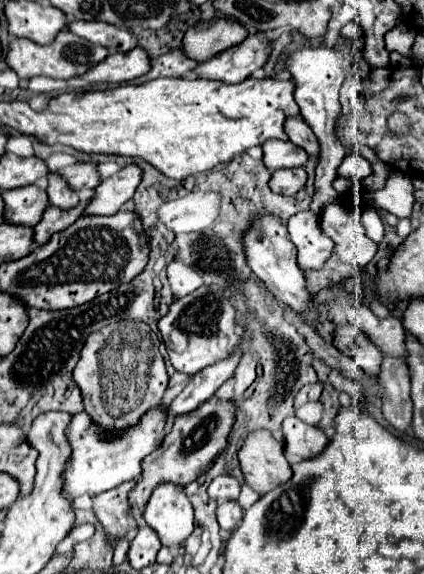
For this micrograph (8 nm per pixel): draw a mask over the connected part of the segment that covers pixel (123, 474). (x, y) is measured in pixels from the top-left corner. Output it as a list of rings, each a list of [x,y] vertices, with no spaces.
[[[161,403],[155,409],[149,409],[135,423],[135,427],[119,429],[115,433],[103,431],[103,427],[99,427],[87,413],[73,415],[73,421],[67,431],[69,445],[71,445],[73,453],[71,453],[65,473],[63,473],[65,497],[79,497],[83,493],[97,495],[101,491],[117,487],[123,481],[131,481],[133,477],[137,477],[143,471],[143,467],[141,467],[143,459],[149,453],[153,453],[155,449],[159,449],[159,445],[163,443],[165,425],[167,425],[165,403]]]

